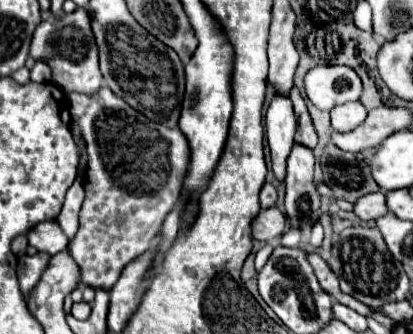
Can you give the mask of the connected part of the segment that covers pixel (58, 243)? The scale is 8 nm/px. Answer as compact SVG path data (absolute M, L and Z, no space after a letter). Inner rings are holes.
M57 220L45 221L36 225L28 233L28 243L36 247L38 251L44 251L48 255L56 255L68 245L68 239L64 235Z

